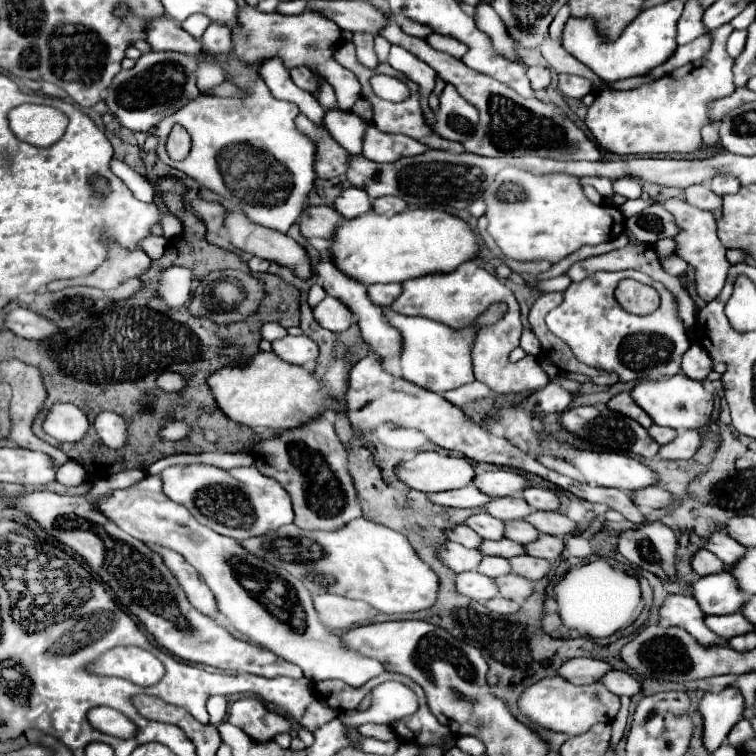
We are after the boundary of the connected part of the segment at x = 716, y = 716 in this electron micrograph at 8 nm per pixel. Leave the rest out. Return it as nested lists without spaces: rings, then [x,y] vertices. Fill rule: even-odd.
[[[726,687],[720,693],[706,693],[698,703],[698,711],[704,721],[704,749],[708,753],[714,753],[730,733],[730,727],[740,721],[744,699],[736,687]]]

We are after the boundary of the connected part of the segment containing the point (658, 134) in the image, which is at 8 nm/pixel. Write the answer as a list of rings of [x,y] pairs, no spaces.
[[[688,1],[678,21],[678,43],[690,43],[698,35],[710,33],[714,37],[712,47],[702,65],[688,63],[678,67],[670,75],[642,85],[630,91],[600,91],[594,105],[588,109],[586,125],[596,143],[616,155],[646,155],[646,153],[694,153],[704,147],[700,129],[710,125],[708,105],[716,99],[734,93],[734,59],[726,53],[726,39],[732,33],[732,25],[708,31],[702,25],[702,7],[698,1]]]

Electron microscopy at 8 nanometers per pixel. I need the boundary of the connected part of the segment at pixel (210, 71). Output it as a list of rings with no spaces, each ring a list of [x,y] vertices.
[[[202,61],[200,63],[200,67],[198,67],[198,89],[202,93],[210,91],[212,87],[220,85],[222,81],[224,81],[224,75],[218,69],[216,63],[212,63],[212,61]]]

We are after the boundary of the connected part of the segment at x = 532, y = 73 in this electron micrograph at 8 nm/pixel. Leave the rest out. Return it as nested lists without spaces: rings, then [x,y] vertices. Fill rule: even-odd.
[[[528,67],[526,75],[528,75],[530,85],[532,85],[534,91],[546,89],[550,85],[550,71],[546,67]]]

